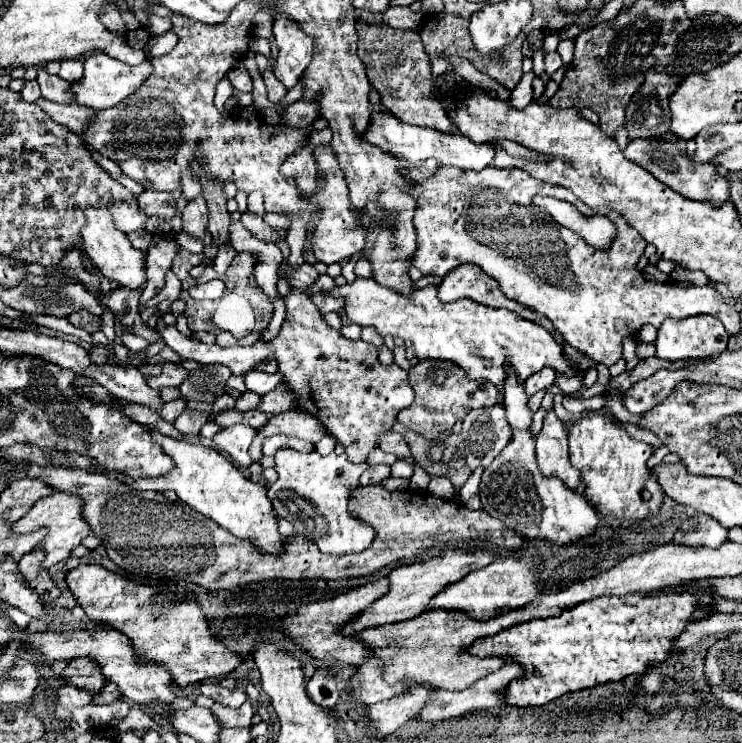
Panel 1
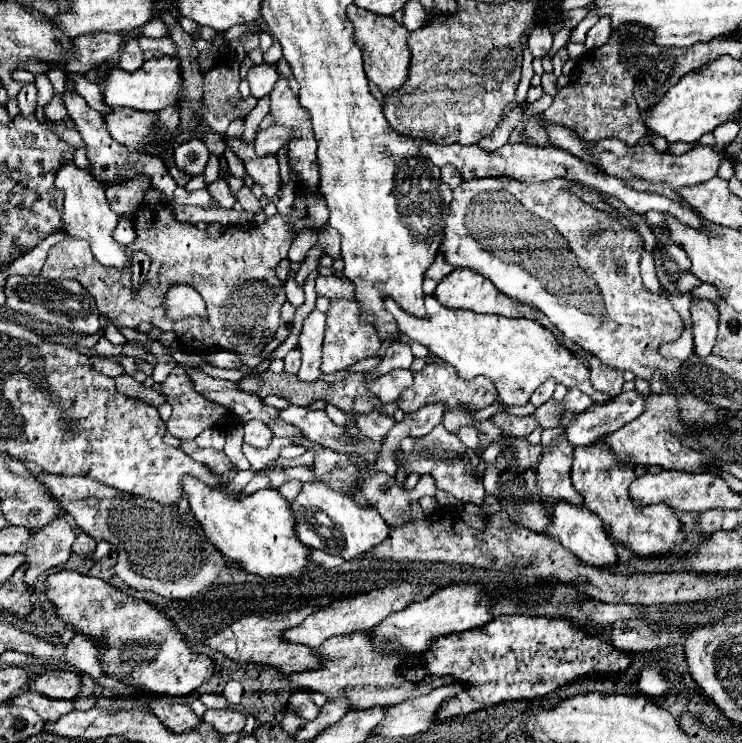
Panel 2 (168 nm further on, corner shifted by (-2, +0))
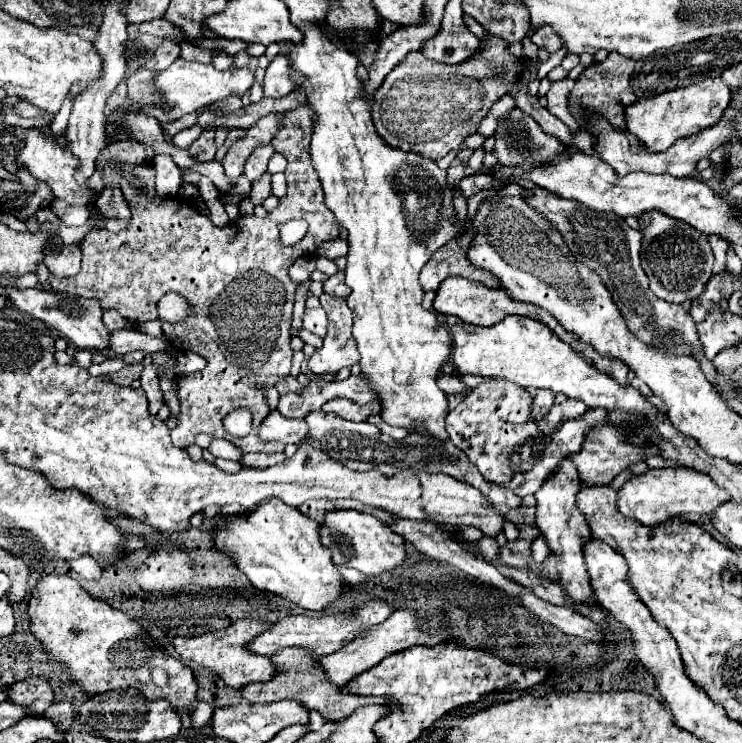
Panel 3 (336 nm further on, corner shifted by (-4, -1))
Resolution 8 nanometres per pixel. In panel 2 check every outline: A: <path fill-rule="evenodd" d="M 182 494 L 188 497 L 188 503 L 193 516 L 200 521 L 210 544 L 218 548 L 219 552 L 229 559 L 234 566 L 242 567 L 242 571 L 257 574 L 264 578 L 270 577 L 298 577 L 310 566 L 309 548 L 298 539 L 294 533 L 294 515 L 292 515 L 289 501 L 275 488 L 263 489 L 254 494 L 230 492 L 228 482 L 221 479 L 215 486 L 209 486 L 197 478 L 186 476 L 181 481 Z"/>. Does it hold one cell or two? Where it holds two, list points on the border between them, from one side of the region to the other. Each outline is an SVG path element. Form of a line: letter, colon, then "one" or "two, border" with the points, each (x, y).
A: one

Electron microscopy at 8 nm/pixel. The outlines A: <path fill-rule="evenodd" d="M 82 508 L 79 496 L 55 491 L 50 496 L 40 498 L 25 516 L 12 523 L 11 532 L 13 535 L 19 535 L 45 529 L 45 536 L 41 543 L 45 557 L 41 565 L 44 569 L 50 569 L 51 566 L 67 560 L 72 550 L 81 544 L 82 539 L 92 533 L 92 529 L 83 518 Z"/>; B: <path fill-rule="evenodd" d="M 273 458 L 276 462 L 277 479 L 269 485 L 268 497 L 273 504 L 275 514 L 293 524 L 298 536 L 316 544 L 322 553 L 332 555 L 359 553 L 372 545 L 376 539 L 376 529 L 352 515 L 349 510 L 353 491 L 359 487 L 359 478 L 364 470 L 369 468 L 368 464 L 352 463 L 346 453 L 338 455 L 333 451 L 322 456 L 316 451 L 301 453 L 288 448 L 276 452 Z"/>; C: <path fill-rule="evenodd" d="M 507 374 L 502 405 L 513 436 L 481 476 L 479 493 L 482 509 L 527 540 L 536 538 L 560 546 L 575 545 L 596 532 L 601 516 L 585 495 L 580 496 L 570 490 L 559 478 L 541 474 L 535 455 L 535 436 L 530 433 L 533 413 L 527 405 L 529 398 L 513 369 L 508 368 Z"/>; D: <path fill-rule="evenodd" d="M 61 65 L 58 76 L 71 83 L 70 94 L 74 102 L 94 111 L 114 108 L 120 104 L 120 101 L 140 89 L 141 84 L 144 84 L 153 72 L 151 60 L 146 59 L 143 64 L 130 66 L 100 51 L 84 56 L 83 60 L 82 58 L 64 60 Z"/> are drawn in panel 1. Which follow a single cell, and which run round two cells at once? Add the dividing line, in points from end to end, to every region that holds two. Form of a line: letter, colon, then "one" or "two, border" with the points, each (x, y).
A: one
B: one
C: one
D: two, border (83, 60), (82, 76), (78, 81), (71, 83)

